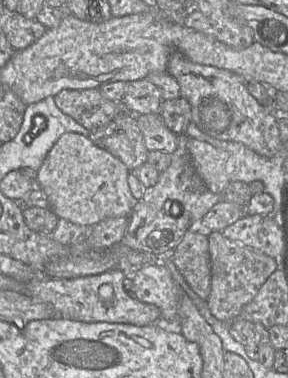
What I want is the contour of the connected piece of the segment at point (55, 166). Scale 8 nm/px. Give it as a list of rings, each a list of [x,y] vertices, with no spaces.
[[[67,132],[57,140],[38,169],[36,187],[45,194],[48,206],[59,219],[65,219],[89,230],[103,220],[130,215],[137,200],[133,198],[129,189],[129,172],[123,162],[97,147],[89,138]]]

